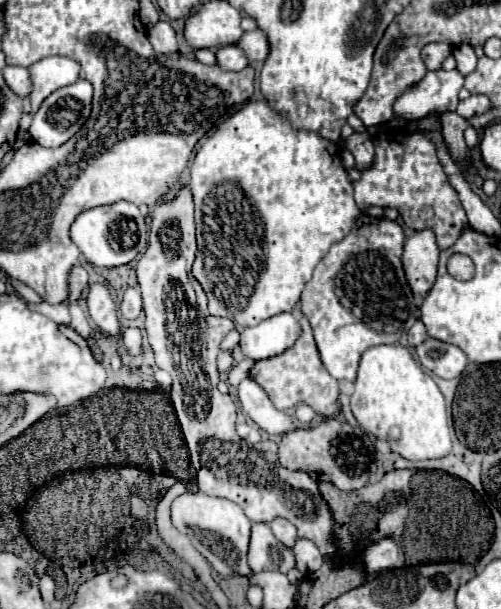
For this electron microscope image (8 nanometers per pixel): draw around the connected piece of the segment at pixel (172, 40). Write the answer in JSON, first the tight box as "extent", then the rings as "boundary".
{"extent":[147,22,177,54],"boundary":[[[157,22],[155,26],[151,26],[147,30],[147,38],[153,44],[153,48],[161,54],[177,52],[177,36],[169,26],[169,22]]]}

